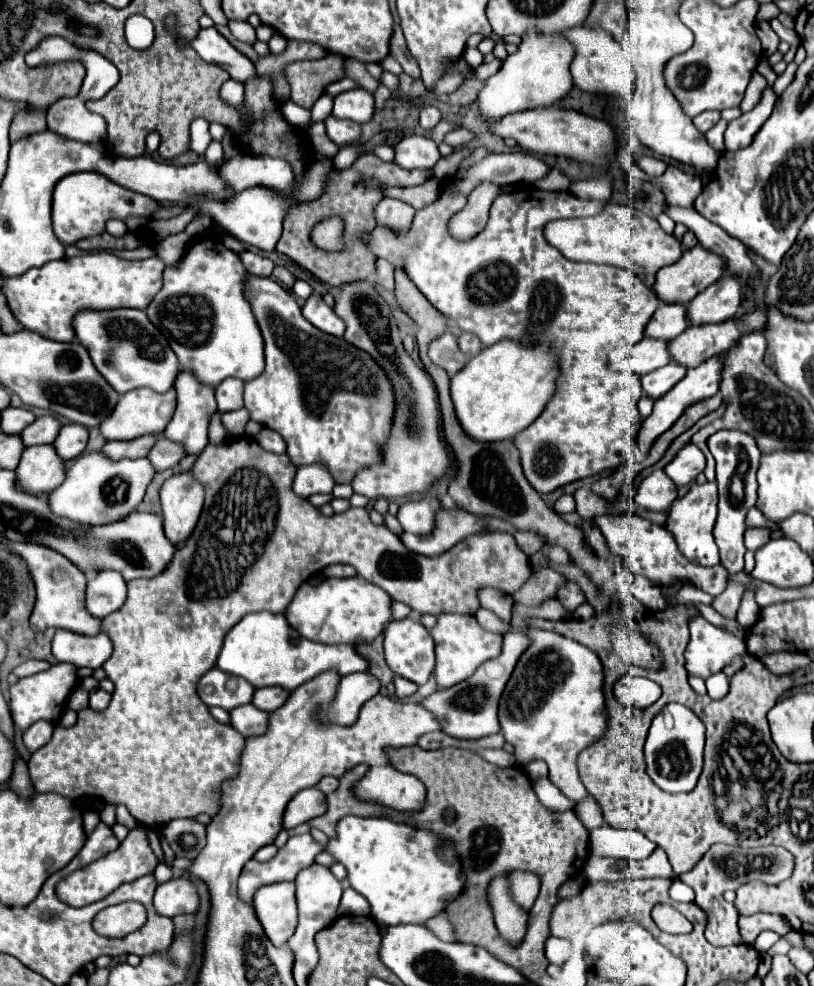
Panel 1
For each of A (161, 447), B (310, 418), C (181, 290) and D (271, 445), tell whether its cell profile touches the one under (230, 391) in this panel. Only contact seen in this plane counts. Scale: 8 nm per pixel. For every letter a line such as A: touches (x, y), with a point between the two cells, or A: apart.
A: apart
B: touches (242, 395)
C: touches (231, 377)
D: apart

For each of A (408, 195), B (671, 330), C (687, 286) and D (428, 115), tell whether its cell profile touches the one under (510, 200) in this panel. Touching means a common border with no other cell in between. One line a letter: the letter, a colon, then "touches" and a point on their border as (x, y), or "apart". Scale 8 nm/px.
A: touches (432, 201)
B: touches (649, 320)
C: touches (655, 295)
D: apart

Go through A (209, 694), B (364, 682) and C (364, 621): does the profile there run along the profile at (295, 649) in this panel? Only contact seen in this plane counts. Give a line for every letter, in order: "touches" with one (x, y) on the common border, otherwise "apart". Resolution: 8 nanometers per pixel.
A: touches (235, 676)
B: touches (355, 671)
C: touches (312, 639)

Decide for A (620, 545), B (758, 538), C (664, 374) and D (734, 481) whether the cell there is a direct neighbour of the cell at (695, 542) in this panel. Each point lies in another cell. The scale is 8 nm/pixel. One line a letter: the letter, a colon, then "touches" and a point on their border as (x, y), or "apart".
A: touches (683, 555)
B: apart
C: apart
D: touches (715, 522)

